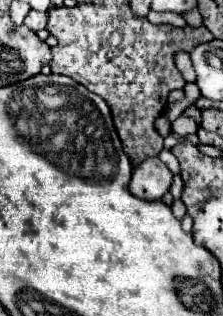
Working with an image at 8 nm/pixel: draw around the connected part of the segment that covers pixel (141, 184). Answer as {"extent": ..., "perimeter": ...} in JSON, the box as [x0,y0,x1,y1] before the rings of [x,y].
{"extent":[130,157,172,201],"perimeter":[[[148,157],[134,169],[130,193],[140,199],[156,201],[170,189],[170,185],[172,185],[170,169],[158,157]]]}

